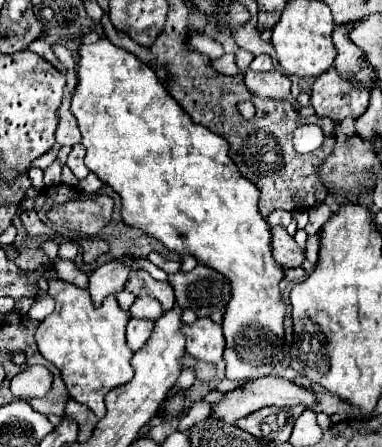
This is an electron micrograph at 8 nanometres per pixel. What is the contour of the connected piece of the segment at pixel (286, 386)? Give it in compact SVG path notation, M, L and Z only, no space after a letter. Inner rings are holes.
M265 376L259 380L251 380L245 382L243 386L235 388L233 392L227 392L219 402L211 404L211 414L209 418L213 420L225 420L225 422L237 422L239 418L245 418L265 406L297 406L303 404L305 408L313 408L315 404L315 392L297 386L291 380L283 380L283 378L275 378L275 376Z

